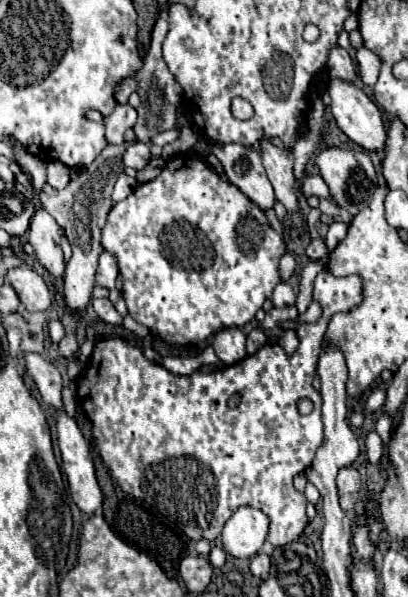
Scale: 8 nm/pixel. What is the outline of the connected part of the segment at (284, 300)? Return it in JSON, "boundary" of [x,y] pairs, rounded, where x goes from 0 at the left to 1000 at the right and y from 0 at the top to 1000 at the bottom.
{"boundary":[[[684,474],[684,477],[674,481],[674,487],[669,487],[664,504],[669,504],[669,511],[674,511],[679,518],[689,518],[689,514],[713,514],[713,511],[723,511],[723,491],[718,491],[718,484],[713,484],[703,474]]]}

